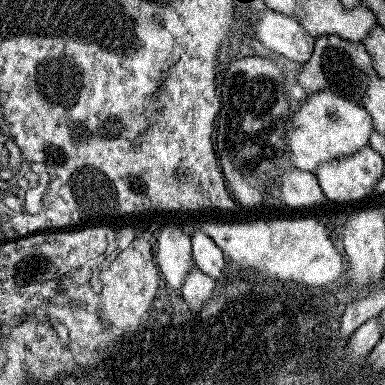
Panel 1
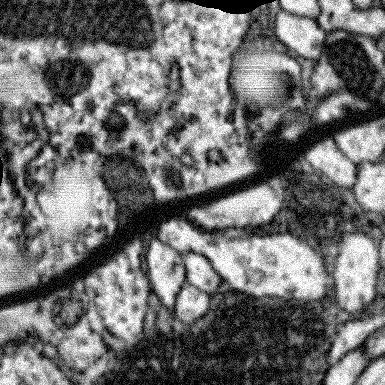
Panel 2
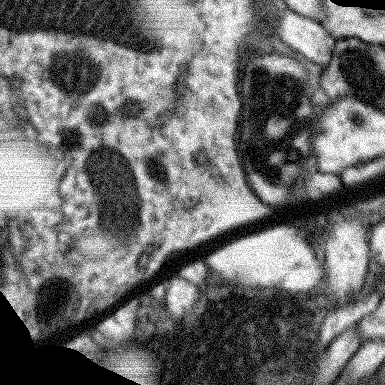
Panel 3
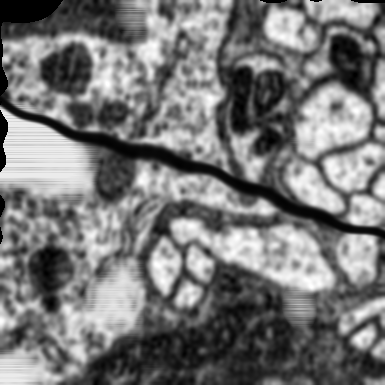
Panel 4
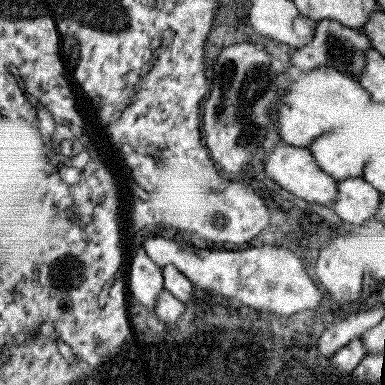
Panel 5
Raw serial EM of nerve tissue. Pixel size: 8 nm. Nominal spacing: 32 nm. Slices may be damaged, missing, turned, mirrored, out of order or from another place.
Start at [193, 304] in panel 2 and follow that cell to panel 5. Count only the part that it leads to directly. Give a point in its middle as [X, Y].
[168, 308]

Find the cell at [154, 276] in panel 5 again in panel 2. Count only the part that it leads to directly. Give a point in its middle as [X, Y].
[166, 267]

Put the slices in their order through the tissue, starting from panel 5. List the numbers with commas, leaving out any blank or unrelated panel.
5, 4, 1, 3, 2

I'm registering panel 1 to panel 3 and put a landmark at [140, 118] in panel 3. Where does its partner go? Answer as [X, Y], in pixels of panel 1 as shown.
[123, 137]

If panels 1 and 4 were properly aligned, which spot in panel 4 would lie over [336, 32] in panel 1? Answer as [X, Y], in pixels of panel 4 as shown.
[346, 22]

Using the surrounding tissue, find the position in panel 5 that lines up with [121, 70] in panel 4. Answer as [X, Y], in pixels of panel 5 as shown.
[108, 64]

